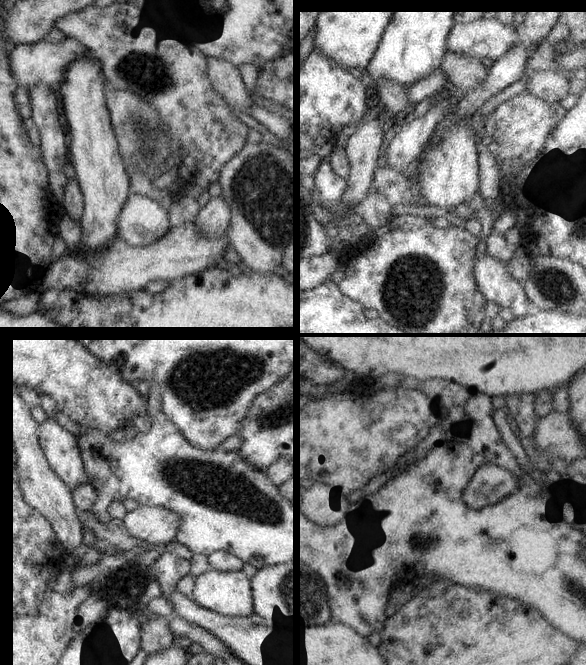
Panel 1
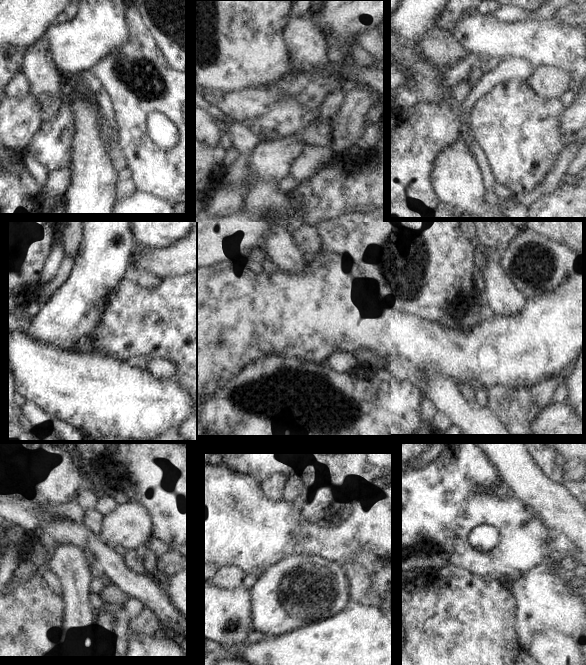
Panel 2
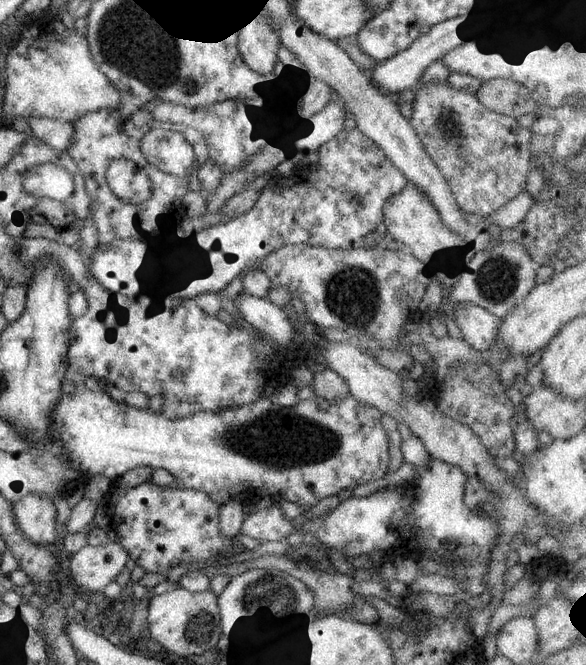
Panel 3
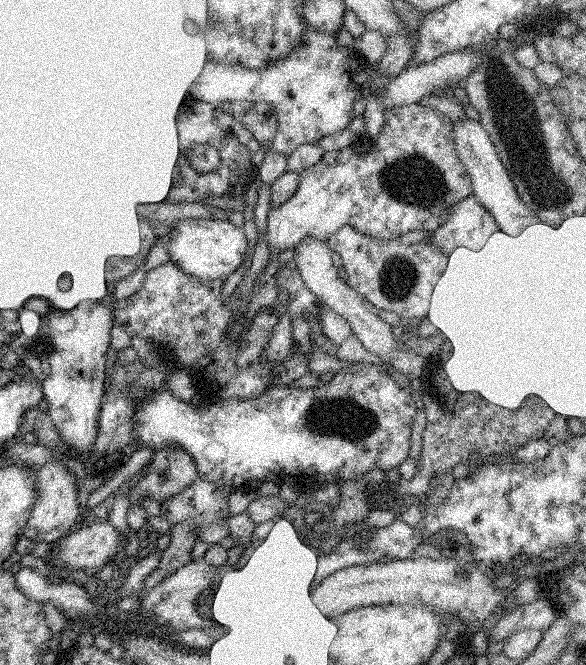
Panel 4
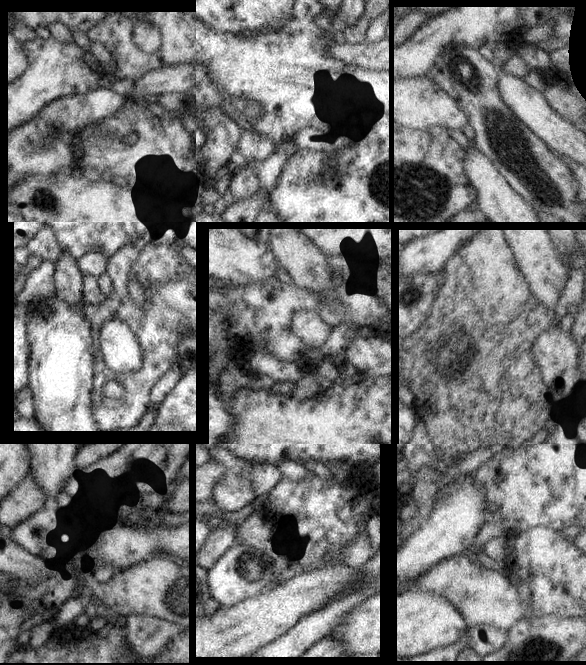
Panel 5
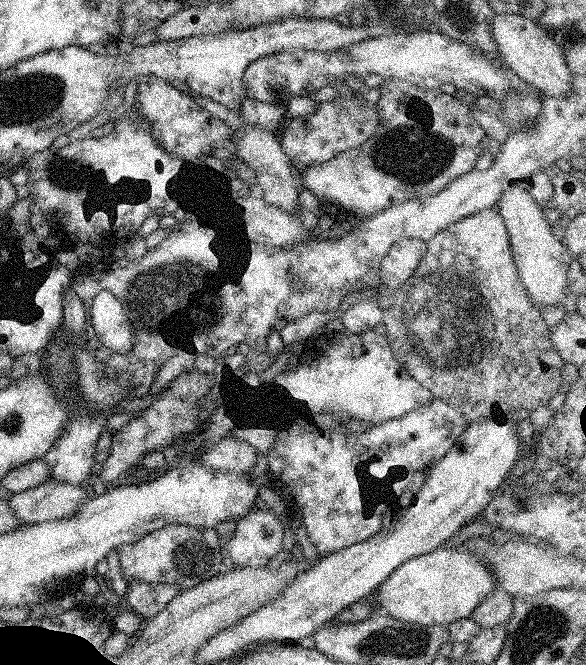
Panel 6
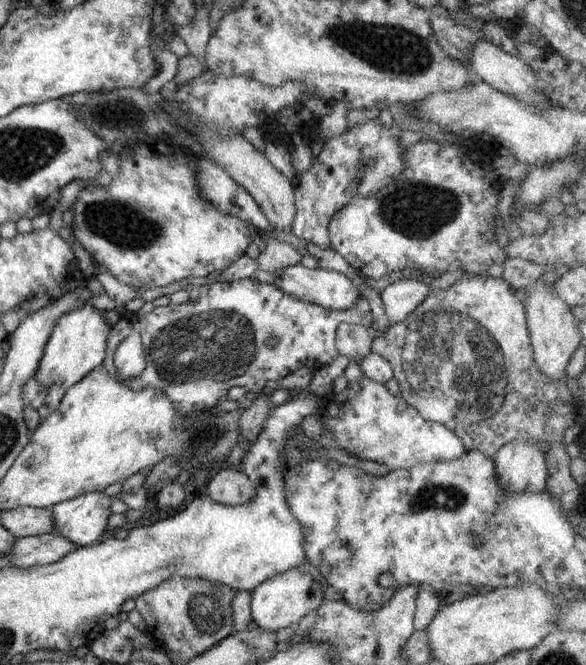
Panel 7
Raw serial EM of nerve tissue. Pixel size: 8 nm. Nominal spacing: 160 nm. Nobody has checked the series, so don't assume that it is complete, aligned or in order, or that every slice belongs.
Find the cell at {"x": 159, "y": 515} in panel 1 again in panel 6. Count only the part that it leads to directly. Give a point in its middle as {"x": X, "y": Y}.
{"x": 54, "y": 500}

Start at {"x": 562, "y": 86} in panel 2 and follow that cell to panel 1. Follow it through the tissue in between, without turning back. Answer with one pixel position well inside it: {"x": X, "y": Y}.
{"x": 550, "y": 87}

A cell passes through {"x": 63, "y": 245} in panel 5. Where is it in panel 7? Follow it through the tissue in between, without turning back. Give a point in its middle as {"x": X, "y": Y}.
{"x": 162, "y": 227}

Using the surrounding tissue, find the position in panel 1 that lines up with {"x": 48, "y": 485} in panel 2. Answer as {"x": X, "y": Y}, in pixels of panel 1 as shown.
{"x": 64, "y": 487}

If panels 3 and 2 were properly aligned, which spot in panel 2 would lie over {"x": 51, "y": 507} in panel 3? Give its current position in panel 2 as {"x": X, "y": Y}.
{"x": 69, "y": 475}

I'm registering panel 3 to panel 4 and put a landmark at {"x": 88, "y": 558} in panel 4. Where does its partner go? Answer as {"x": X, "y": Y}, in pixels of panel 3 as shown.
{"x": 74, "y": 587}

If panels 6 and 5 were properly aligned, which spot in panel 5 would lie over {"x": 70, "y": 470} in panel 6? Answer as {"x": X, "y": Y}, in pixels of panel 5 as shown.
{"x": 54, "y": 503}

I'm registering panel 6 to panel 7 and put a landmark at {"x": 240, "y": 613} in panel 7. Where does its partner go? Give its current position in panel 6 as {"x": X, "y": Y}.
{"x": 221, "y": 558}

